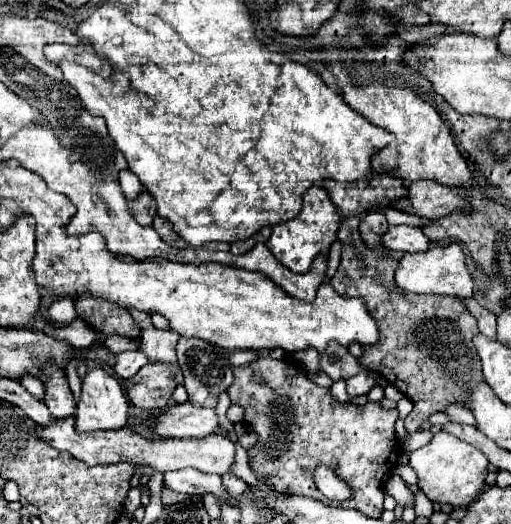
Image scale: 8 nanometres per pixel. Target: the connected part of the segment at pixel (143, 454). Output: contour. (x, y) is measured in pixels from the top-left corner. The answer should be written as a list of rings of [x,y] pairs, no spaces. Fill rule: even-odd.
[[[74,417],[68,419],[54,419],[46,427],[36,425],[36,435],[48,445],[52,445],[58,451],[68,451],[76,459],[84,461],[86,465],[104,465],[104,463],[132,463],[132,465],[148,465],[160,473],[164,471],[174,471],[174,469],[184,469],[184,467],[194,467],[204,473],[216,473],[224,475],[234,463],[234,443],[232,439],[212,433],[212,437],[202,437],[202,439],[146,439],[138,435],[134,429],[124,427],[118,431],[96,431],[96,433],[78,433],[76,431],[76,421]]]

